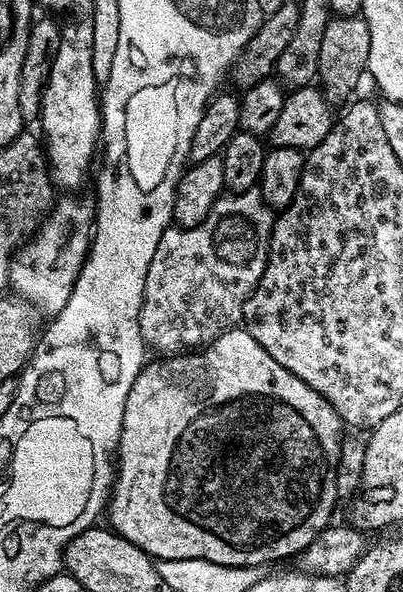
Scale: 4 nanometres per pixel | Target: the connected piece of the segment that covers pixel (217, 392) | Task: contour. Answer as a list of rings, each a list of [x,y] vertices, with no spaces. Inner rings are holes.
[[[246,328],[227,330],[218,334],[212,342],[206,343],[194,352],[174,356],[163,356],[160,362],[148,361],[129,388],[123,412],[123,431],[119,436],[117,469],[113,474],[113,485],[109,491],[110,529],[120,534],[129,544],[141,548],[152,560],[205,560],[227,566],[251,566],[275,564],[282,558],[294,559],[317,537],[324,528],[332,525],[331,513],[335,510],[337,495],[332,463],[327,463],[323,442],[315,430],[340,429],[339,414],[320,394],[313,392],[297,376],[293,376]]]

